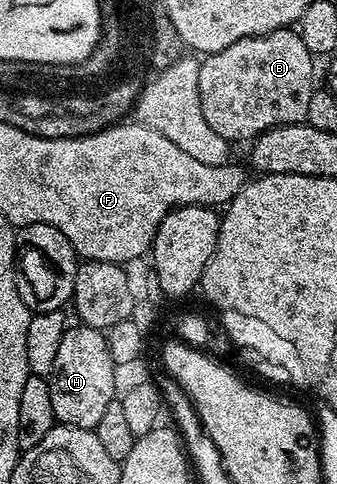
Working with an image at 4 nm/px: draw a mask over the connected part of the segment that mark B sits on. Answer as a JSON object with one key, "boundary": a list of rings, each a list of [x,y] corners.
{"boundary":[[[292,28],[243,38],[222,52],[207,55],[198,72],[198,96],[207,123],[229,144],[243,138],[255,140],[276,126],[301,125],[307,119],[314,89],[312,62],[314,55]]]}

